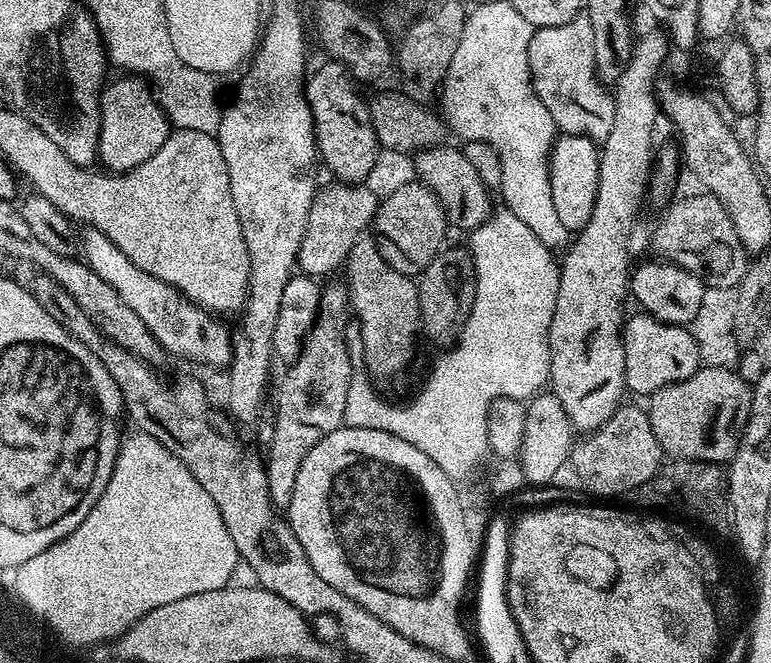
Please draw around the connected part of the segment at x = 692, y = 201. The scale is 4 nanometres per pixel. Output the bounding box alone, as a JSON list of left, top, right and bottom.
[651,192,750,288]

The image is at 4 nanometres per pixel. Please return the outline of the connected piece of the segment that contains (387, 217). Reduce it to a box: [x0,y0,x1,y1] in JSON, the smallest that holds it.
[375,182,450,278]

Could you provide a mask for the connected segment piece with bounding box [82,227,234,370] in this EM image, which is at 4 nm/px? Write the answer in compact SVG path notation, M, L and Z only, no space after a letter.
M85 227L83 232L84 263L90 270L94 270L94 274L98 274L98 278L102 278L102 282L106 282L106 286L114 286L114 290L118 290L118 298L122 298L122 302L126 302L126 306L130 306L130 310L134 310L134 314L146 322L146 330L158 338L169 357L181 356L196 364L209 364L212 370L227 369L232 362L234 336L231 331L228 333L224 325L227 323L219 315L187 300L179 288L162 282L162 278L146 274L142 266L134 266L134 262L130 262L126 254L122 254L122 250L118 250L118 246L106 238L106 234L89 227Z

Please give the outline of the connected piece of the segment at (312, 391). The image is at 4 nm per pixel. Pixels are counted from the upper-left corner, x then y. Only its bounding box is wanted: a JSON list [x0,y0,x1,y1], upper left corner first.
[266,284,354,510]

